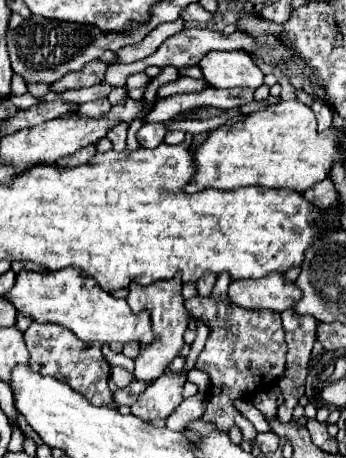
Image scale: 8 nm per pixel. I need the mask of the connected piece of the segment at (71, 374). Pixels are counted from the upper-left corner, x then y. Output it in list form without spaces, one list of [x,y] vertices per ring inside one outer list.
[[[32,322],[30,328],[24,332],[24,340],[30,352],[28,366],[40,374],[52,374],[56,380],[66,382],[72,390],[80,392],[84,398],[98,402],[98,404],[110,404],[110,408],[116,408],[112,404],[112,392],[108,388],[110,380],[110,364],[102,356],[100,344],[84,344],[78,340],[68,328],[58,324],[36,324]]]

